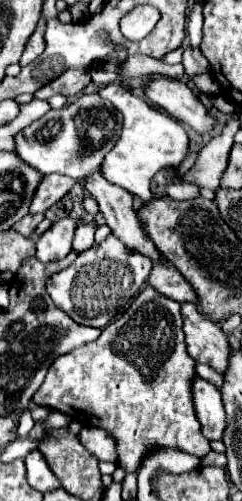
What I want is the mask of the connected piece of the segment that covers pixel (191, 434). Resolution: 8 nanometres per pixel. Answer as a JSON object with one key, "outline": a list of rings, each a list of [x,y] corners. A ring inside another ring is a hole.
{"outline":[[[144,288],[122,316],[104,328],[96,344],[76,348],[76,352],[58,356],[52,362],[44,384],[34,394],[34,402],[38,406],[60,410],[82,426],[98,426],[110,432],[118,442],[118,464],[126,468],[126,472],[134,472],[138,470],[140,460],[154,448],[182,448],[196,458],[204,458],[210,452],[210,442],[202,436],[200,422],[192,408],[188,388],[188,384],[192,384],[192,376],[194,360],[188,356],[184,344],[180,304],[152,292],[152,288]]]}

